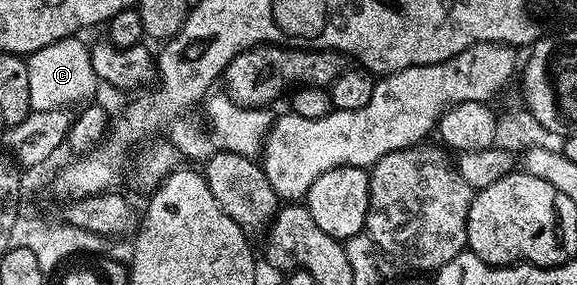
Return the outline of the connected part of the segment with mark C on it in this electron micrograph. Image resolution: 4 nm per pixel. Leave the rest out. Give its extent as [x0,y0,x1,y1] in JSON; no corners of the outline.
[25,37,99,111]

